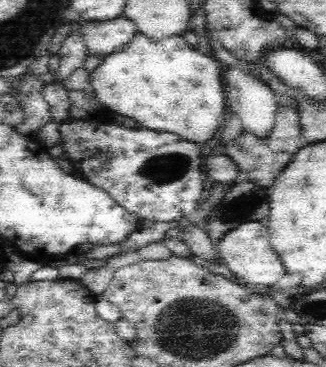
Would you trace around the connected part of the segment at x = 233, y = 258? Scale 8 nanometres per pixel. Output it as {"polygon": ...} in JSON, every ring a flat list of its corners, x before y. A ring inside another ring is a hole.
{"polygon":[[243,221,233,230,228,230,220,239,217,252,225,260,226,266,240,278,243,284,251,287,273,287,287,272,281,263,281,259,272,249,268,237,268,225,261,221]]}

